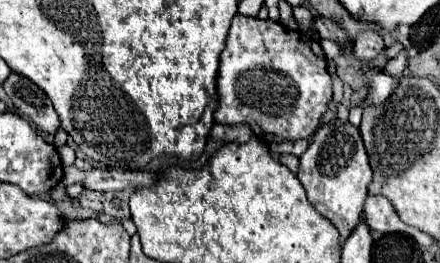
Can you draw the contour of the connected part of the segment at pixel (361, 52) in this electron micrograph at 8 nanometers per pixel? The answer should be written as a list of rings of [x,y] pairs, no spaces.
[[[366,29],[354,39],[354,55],[360,61],[366,61],[366,63],[372,61],[382,49],[384,49],[384,41],[380,33],[376,33],[374,29]]]

